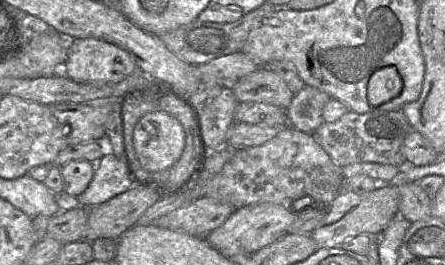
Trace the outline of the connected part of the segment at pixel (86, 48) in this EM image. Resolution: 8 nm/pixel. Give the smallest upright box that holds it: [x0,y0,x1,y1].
[60,38,135,84]

